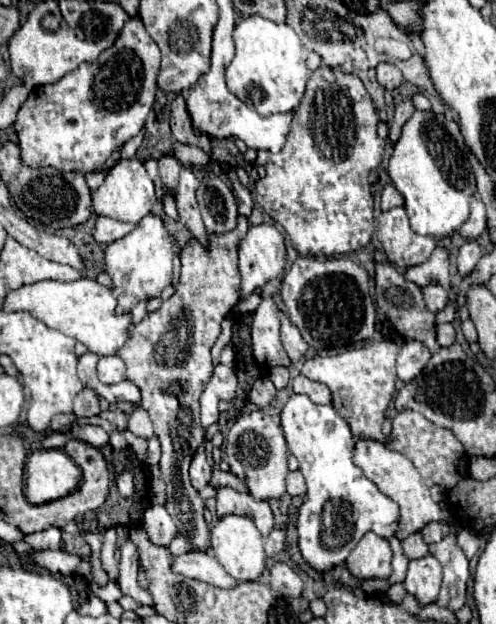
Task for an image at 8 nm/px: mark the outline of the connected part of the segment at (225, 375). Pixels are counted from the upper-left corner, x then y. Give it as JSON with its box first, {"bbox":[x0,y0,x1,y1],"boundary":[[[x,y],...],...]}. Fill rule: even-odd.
{"bbox":[201,363,237,427],"boundary":[[[219,363],[213,371],[211,381],[207,383],[207,387],[201,395],[201,425],[203,427],[209,427],[217,421],[219,397],[223,397],[225,401],[231,401],[235,397],[235,391],[237,391],[235,371],[231,371],[229,367]]]}

